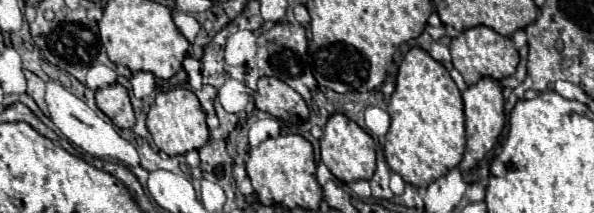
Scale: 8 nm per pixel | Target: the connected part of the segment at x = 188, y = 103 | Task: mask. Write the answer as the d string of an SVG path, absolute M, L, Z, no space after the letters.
M176 87L170 91L160 91L154 99L154 105L148 111L146 127L156 143L156 147L168 155L184 155L188 151L200 149L208 141L208 125L206 125L206 113L200 107L198 97L184 87Z

